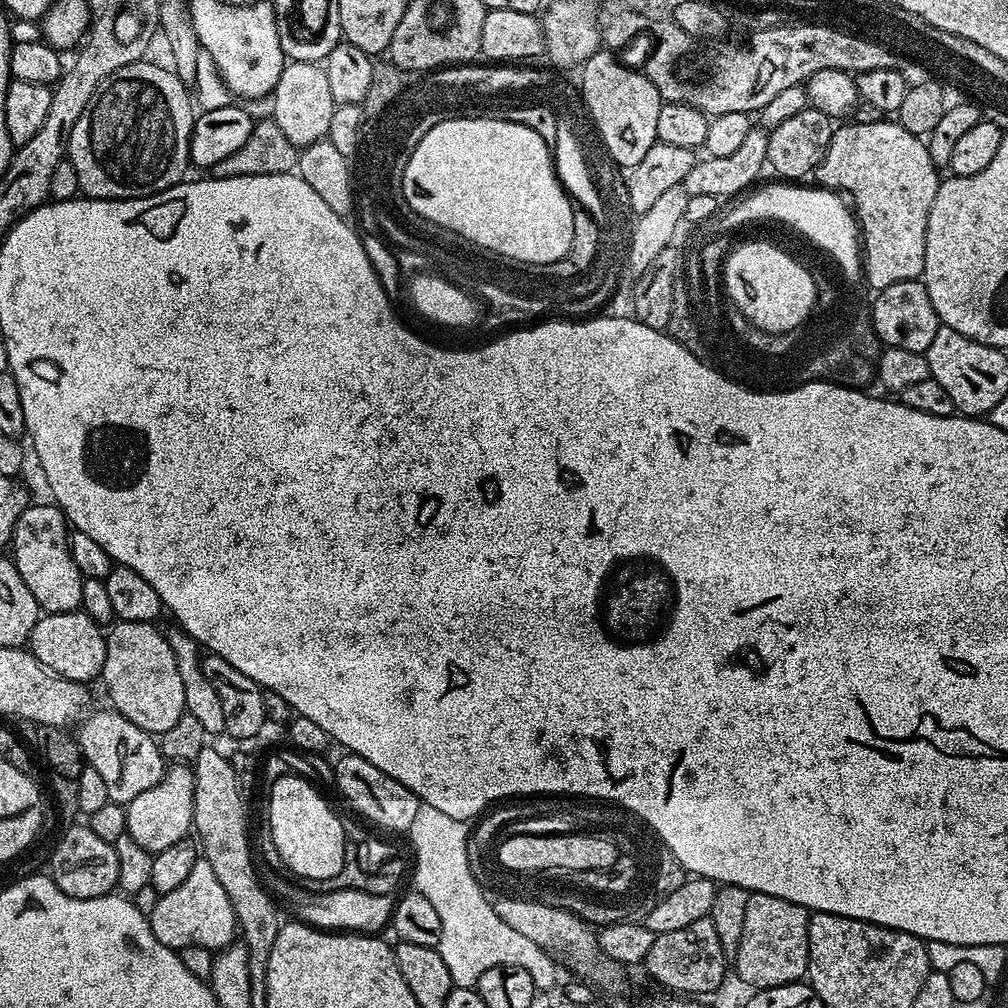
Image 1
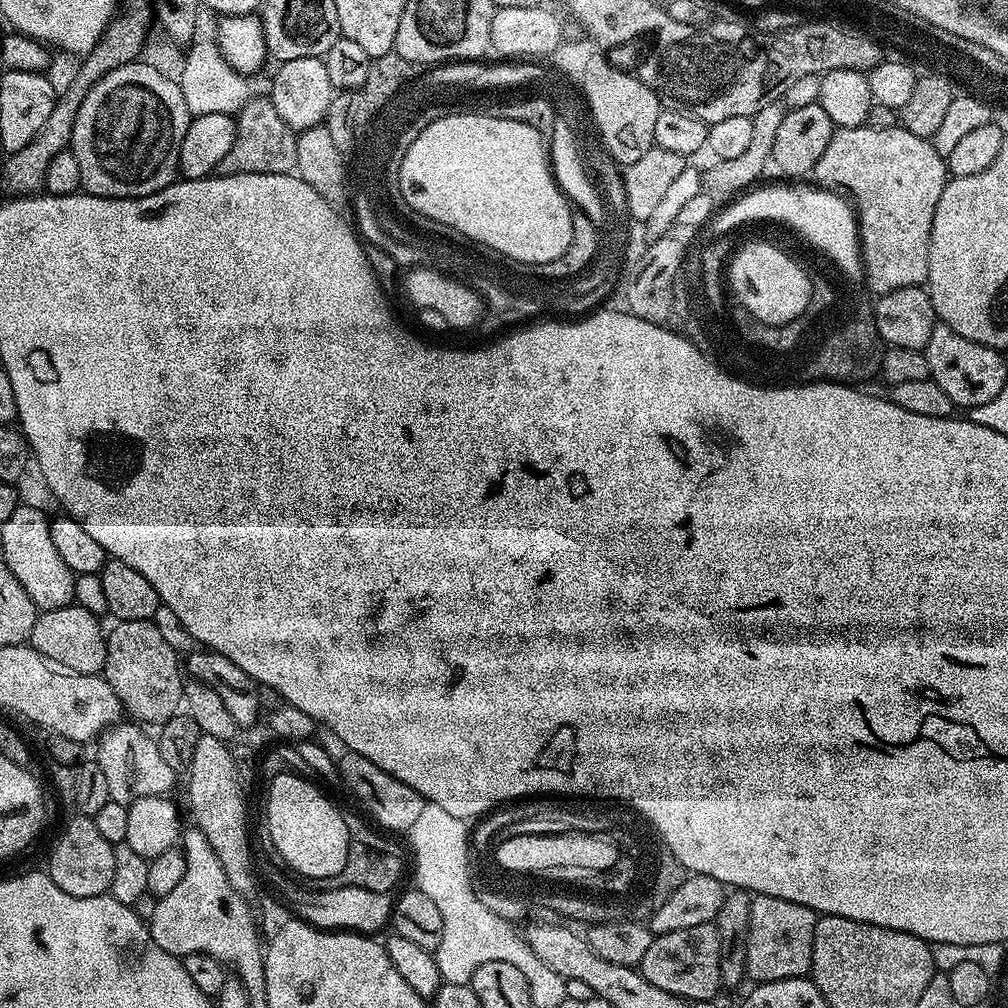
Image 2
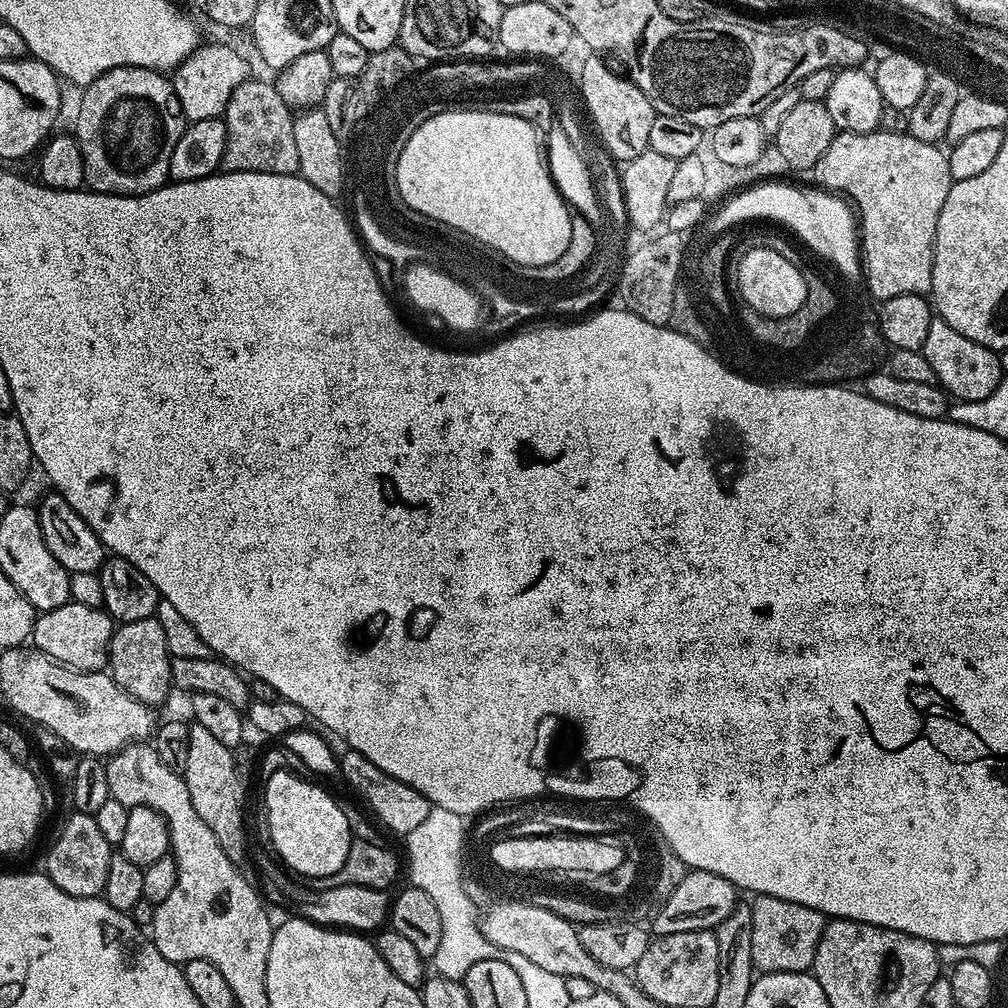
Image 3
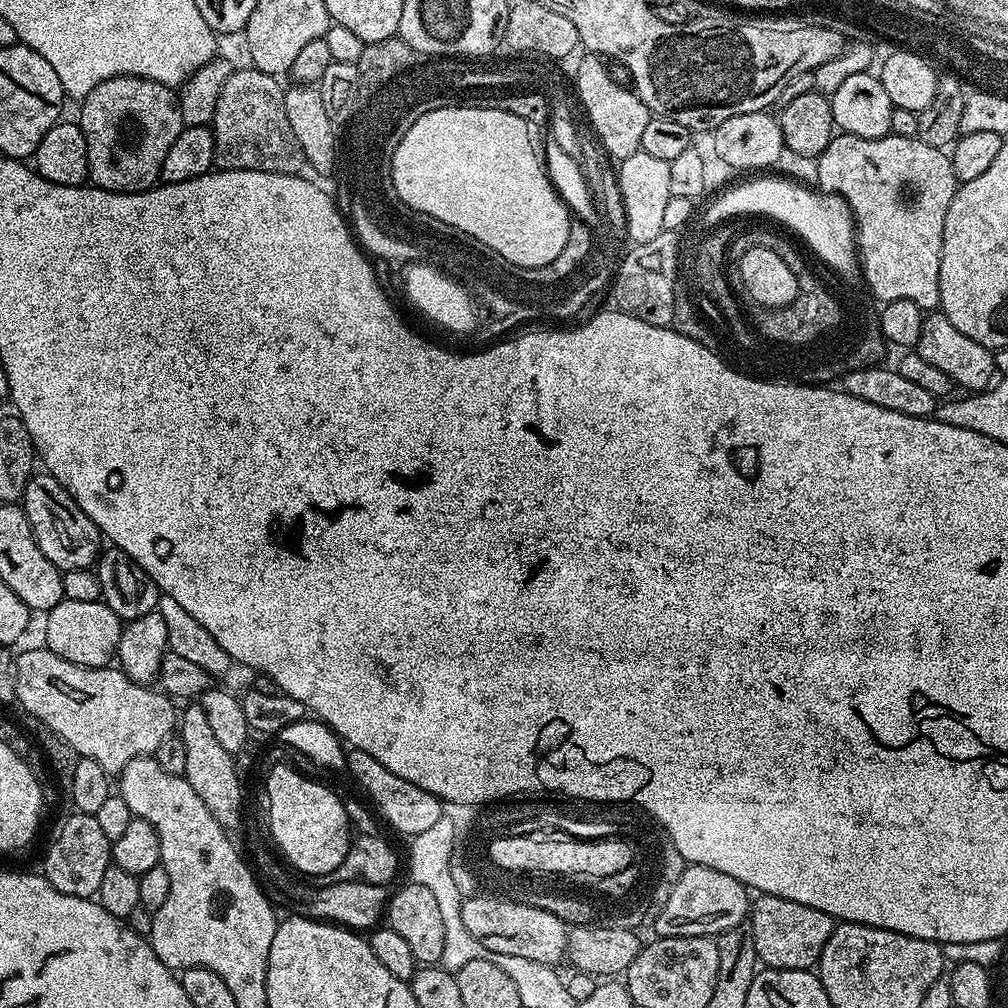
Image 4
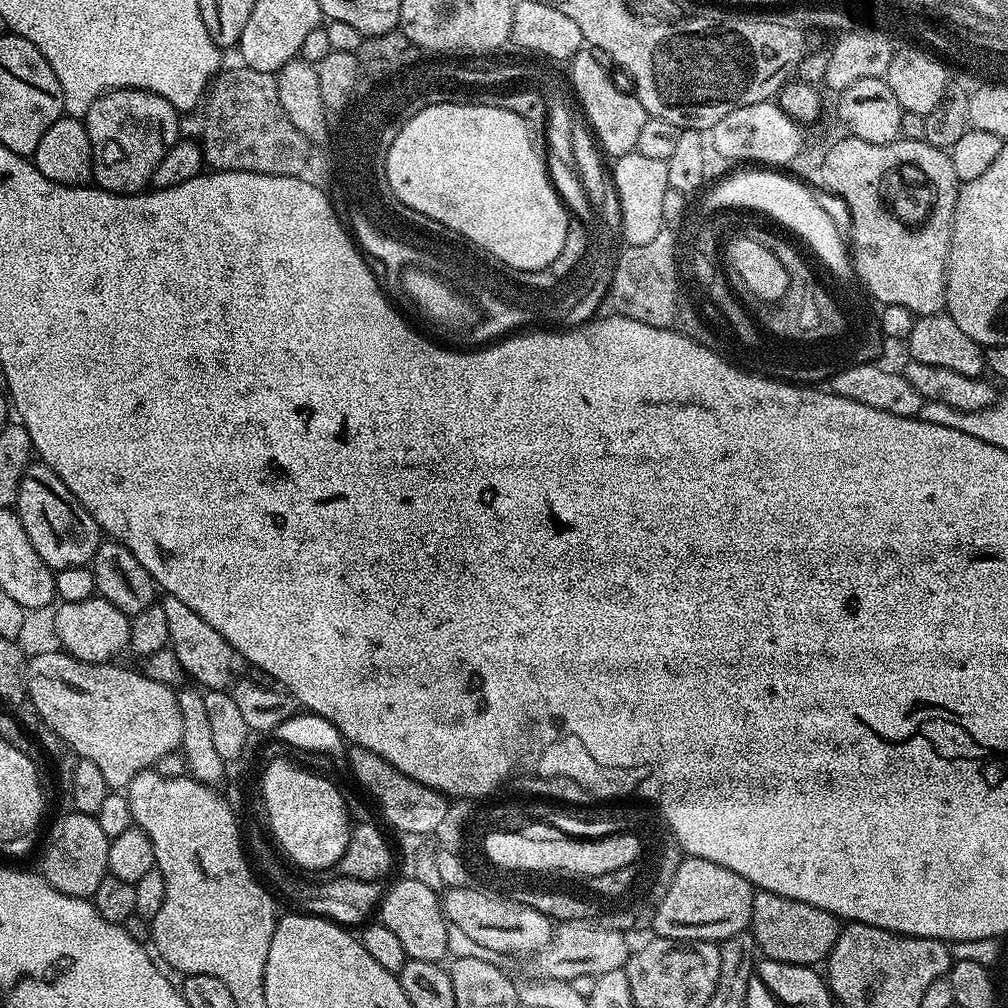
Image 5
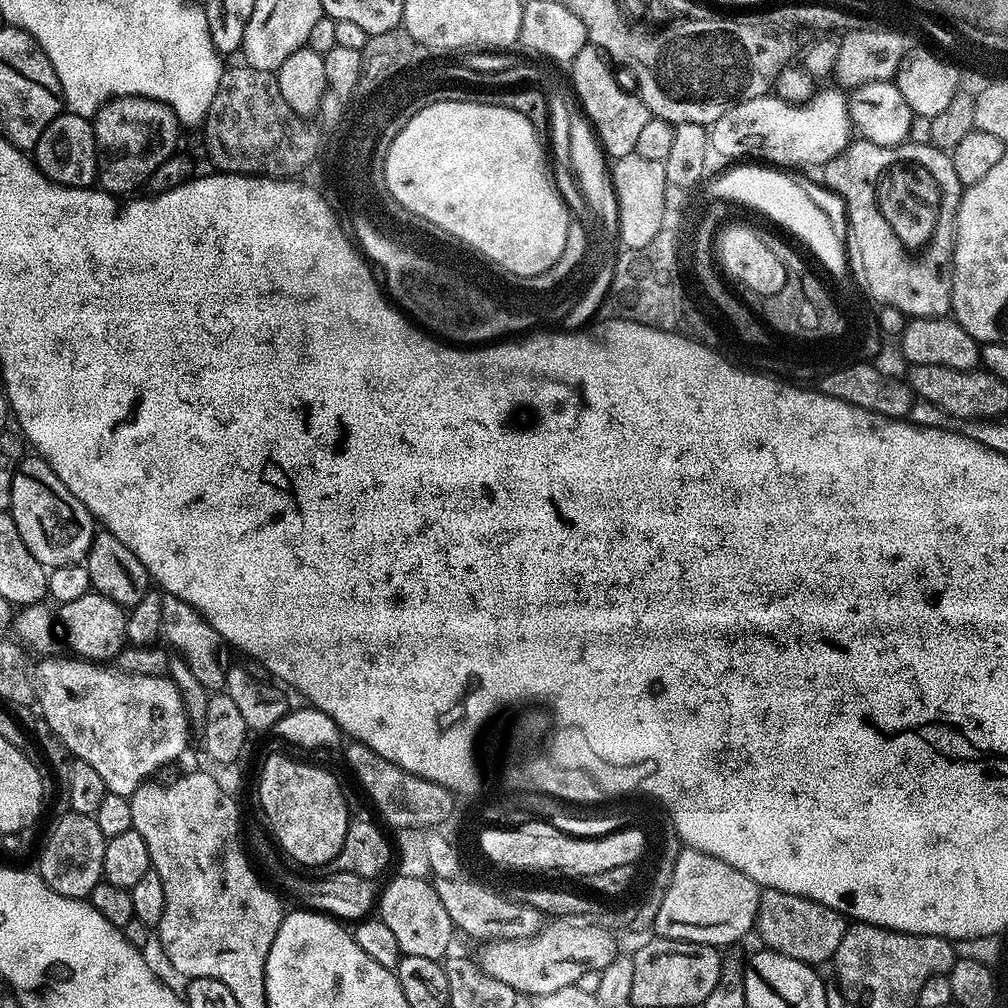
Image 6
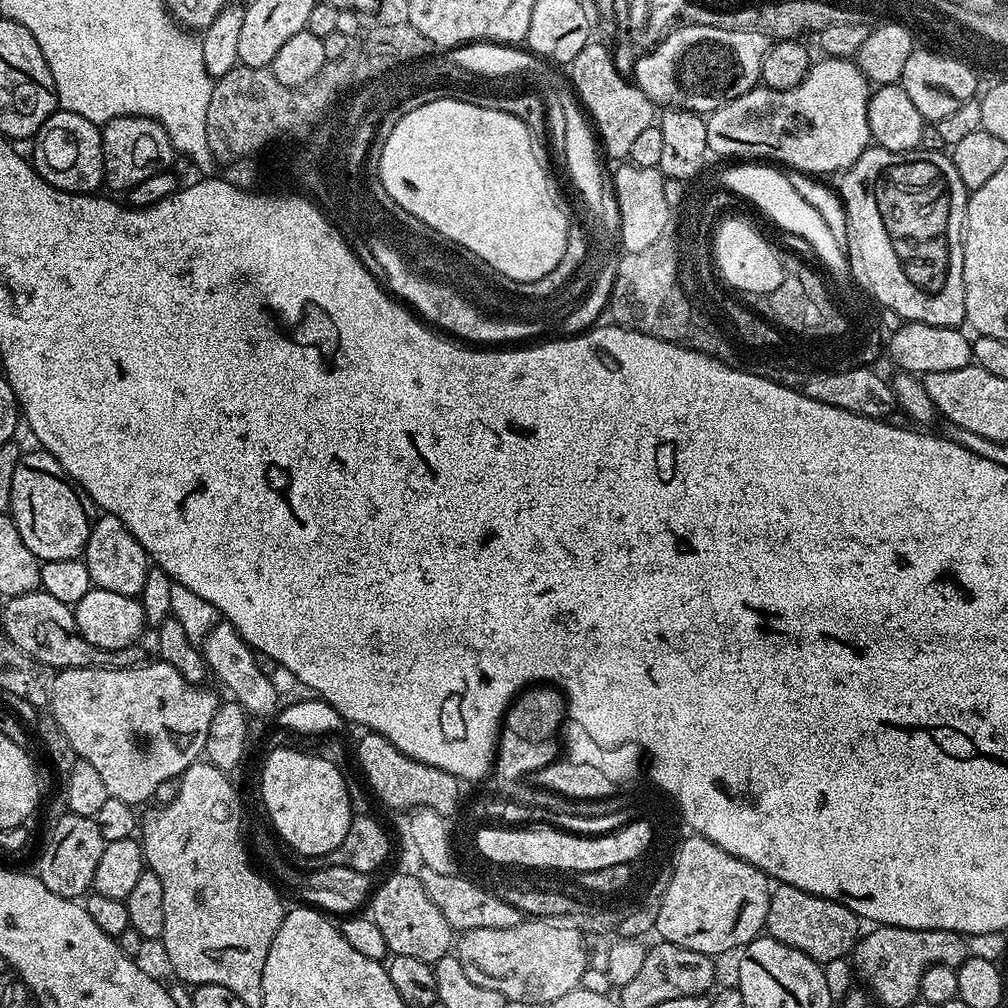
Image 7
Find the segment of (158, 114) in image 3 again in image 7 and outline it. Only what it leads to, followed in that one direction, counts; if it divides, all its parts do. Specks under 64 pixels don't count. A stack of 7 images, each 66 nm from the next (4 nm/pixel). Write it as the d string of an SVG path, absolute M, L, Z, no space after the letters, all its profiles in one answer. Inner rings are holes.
M119 116L103 125L100 137L102 138L102 158L104 159L104 184L112 187L120 194L127 193L128 189L138 186L138 182L146 182L156 172L162 172L173 167L172 156L174 149L166 130L150 116Z

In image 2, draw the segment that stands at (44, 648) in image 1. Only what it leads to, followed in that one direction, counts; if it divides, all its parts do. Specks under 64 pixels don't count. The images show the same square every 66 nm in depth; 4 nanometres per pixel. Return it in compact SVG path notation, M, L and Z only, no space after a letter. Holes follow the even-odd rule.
M75 602L58 610L40 612L34 622L30 647L61 669L95 676L103 673L107 658L106 628L100 623L101 617L90 614L90 610L82 610Z

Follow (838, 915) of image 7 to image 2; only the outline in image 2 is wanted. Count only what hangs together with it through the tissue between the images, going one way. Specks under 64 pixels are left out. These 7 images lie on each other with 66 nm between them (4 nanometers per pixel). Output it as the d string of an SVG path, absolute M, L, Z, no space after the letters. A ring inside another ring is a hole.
M753 895L749 937L746 938L747 979L763 982L807 977L812 971L811 960L817 919L817 913L798 902L786 902L786 898Z

